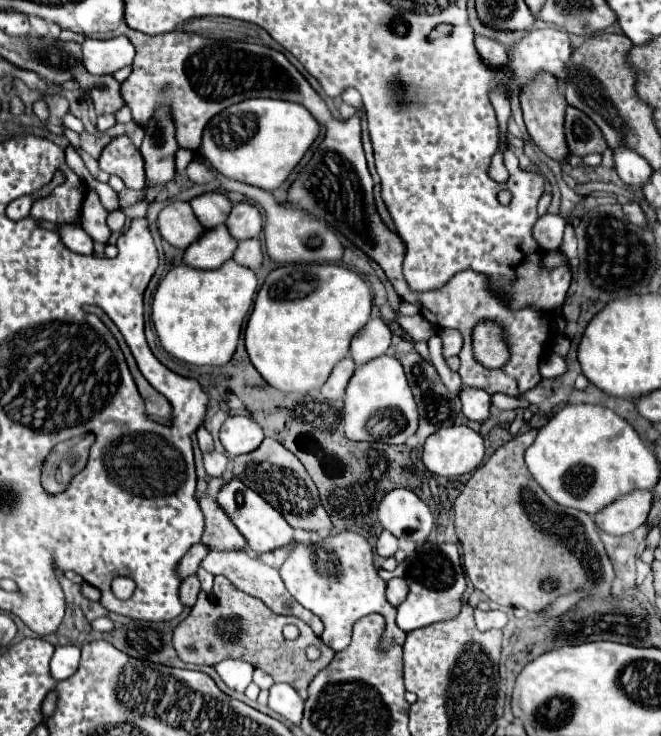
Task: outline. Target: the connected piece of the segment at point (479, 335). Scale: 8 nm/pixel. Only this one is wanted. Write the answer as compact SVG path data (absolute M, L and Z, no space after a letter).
M479 323L473 331L473 351L485 367L501 367L509 359L509 349L503 343L501 329L493 323Z

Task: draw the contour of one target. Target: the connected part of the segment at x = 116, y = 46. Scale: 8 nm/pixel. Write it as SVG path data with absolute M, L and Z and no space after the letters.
M127 37L113 39L85 39L83 41L83 63L93 75L111 75L121 67L133 63L135 47Z

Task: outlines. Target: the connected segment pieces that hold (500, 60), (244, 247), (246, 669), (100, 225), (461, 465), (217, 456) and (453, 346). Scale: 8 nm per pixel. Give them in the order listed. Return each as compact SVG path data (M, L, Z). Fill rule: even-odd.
M475 37L475 49L479 51L479 57L485 59L485 63L491 69L507 69L507 65L509 65L507 53L505 53L503 45L499 45L497 41L487 39L487 37Z
M247 239L239 241L233 259L239 265L245 265L249 269L257 269L263 263L263 251L261 251L261 241L259 239Z
M225 659L215 665L215 671L221 675L226 686L239 691L239 693L243 693L247 689L247 685L251 683L253 669L255 667L251 663L239 661L239 659Z
M93 189L88 190L85 195L85 205L83 205L83 229L87 235L93 237L93 241L107 243L111 237L111 229L107 227L107 209L103 207L99 195Z
M467 425L443 427L425 441L423 463L433 475L465 475L475 471L481 461L483 437Z
M209 451L209 453L203 453L203 465L211 477L219 477L227 467L227 457L219 451Z
M439 329L437 333L443 339L443 355L445 355L445 359L453 357L453 355L459 355L461 345L463 345L463 337L459 335L459 331L455 331L455 329Z

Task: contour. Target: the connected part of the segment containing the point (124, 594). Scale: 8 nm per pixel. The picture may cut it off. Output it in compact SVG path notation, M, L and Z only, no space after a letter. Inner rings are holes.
M116 577L111 583L113 594L121 600L131 597L135 588L135 582L128 577Z

